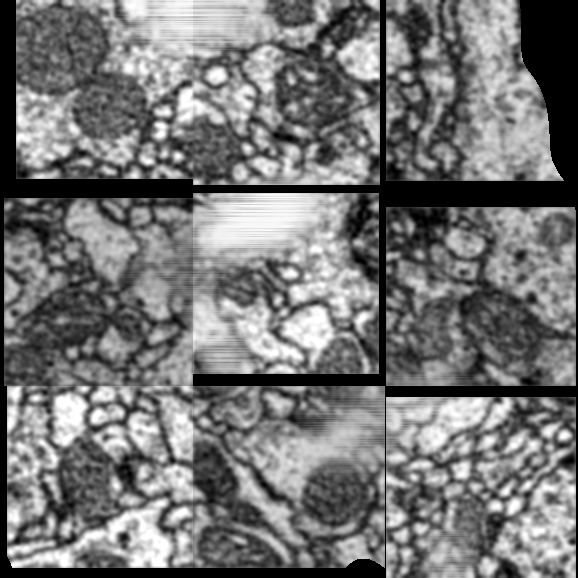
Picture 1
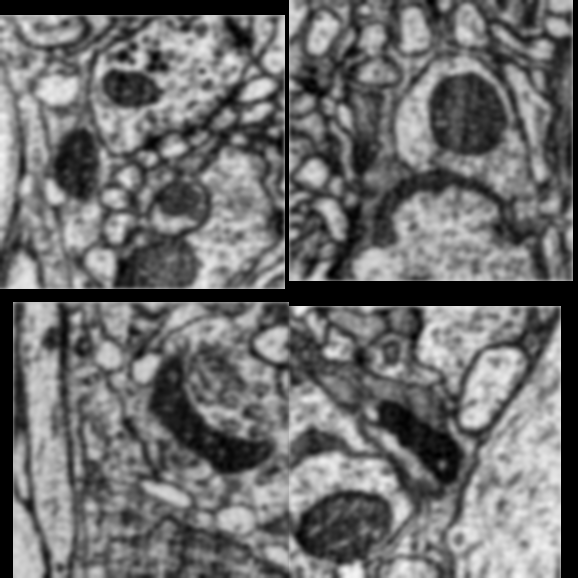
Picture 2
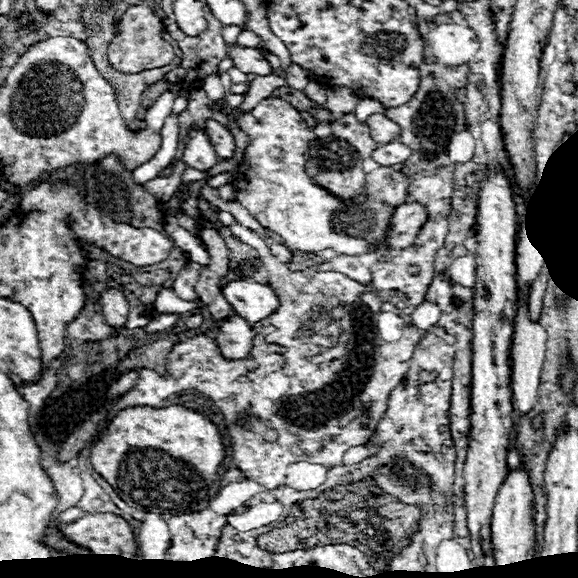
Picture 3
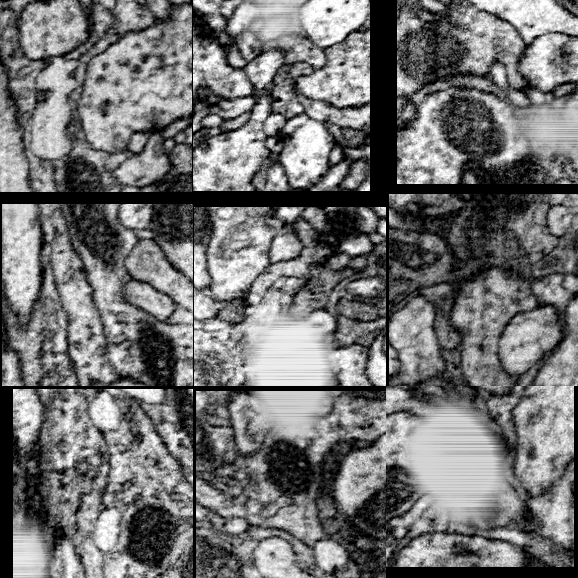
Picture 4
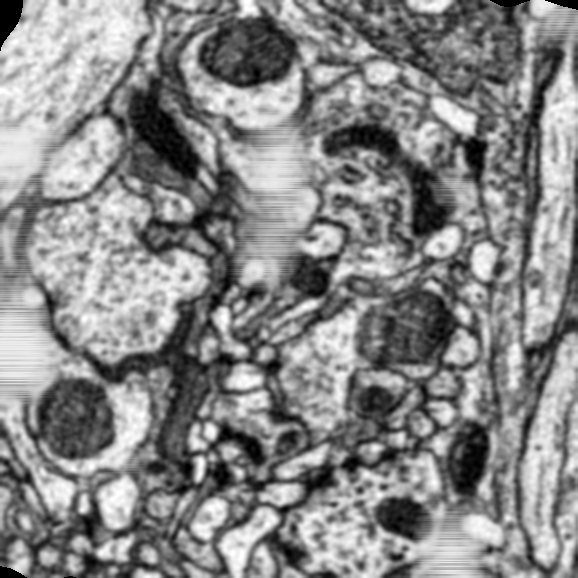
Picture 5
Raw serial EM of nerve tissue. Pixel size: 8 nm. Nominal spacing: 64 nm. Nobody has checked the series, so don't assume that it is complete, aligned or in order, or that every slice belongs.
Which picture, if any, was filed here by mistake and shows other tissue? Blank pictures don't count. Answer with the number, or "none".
1

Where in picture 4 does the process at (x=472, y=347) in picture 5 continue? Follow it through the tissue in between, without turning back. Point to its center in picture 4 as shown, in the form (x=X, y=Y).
(x=141, y=294)

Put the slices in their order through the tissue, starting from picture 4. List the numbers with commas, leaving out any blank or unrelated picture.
4, 3, 2, 5

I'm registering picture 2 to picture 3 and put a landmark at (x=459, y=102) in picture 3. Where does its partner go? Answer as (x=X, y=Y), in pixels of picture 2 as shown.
(x=58, y=149)

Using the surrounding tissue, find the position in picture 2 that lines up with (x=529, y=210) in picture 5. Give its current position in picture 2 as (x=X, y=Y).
(x=66, y=406)

